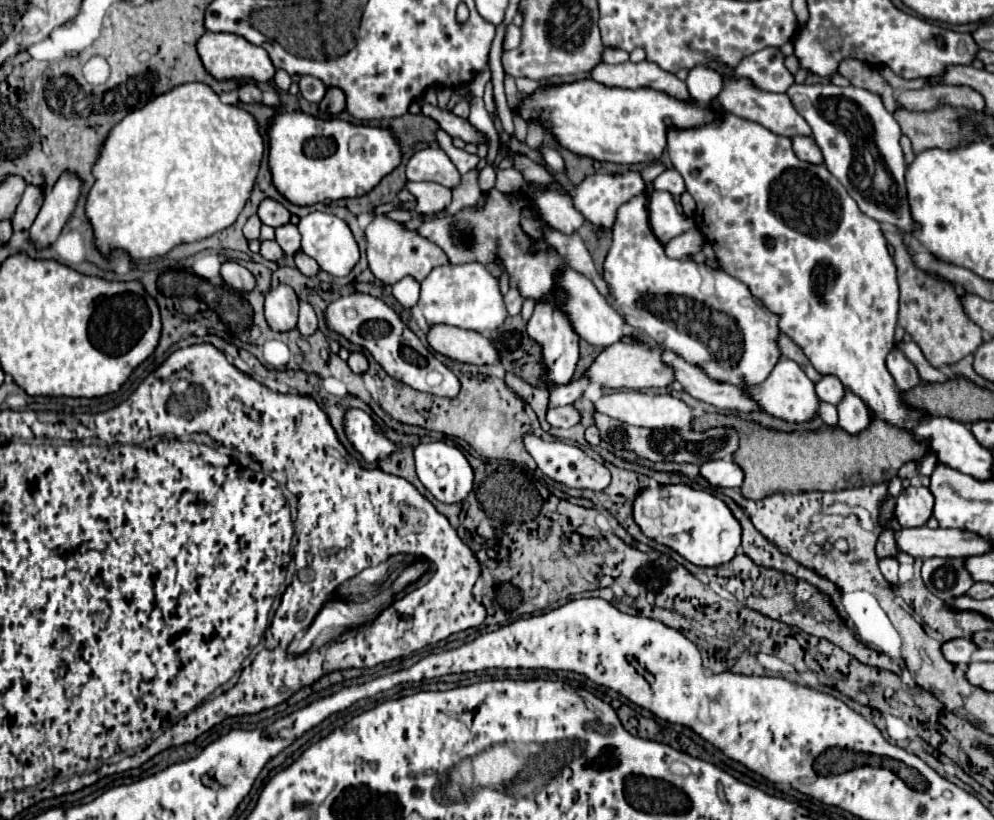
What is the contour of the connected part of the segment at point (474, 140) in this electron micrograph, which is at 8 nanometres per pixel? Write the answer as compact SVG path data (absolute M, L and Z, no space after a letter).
M425 96L417 98L417 102L419 102L419 106L421 106L421 112L423 112L425 116L435 118L435 120L439 122L439 126L441 126L451 138L461 138L461 140L467 142L467 144L491 144L489 136L487 136L485 132L477 130L469 120L455 116L455 114L449 112L447 108L441 110L439 106L427 104L427 102L425 102Z

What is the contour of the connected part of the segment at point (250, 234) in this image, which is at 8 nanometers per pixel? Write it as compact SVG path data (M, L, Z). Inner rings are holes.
M251 216L245 226L243 226L243 234L247 240L257 240L259 238L259 228L261 228L261 220L259 216Z

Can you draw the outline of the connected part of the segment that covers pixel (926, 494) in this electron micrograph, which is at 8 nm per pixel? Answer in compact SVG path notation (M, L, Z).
M909 486L897 496L895 518L903 528L923 526L933 512L933 494L929 488Z

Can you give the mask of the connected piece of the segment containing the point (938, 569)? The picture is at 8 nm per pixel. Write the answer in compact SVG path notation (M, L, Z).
M929 558L923 560L923 582L937 598L955 600L975 584L965 568L965 558Z

